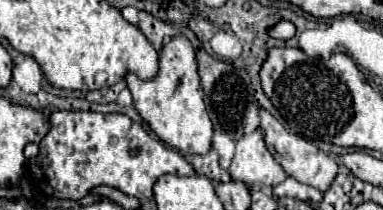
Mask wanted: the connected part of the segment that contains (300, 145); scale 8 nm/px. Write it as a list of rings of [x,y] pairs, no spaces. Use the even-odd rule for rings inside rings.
[[[260,109],[260,129],[264,131],[264,143],[266,143],[268,151],[282,165],[286,175],[294,177],[300,183],[312,185],[312,187],[316,187],[320,191],[326,191],[332,185],[338,165],[336,165],[334,157],[330,157],[328,153],[320,151],[314,141],[286,131],[285,126],[280,121],[276,121],[266,109]]]

